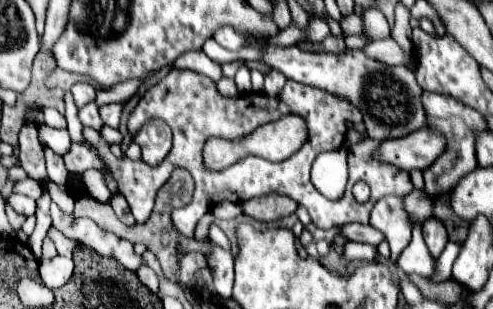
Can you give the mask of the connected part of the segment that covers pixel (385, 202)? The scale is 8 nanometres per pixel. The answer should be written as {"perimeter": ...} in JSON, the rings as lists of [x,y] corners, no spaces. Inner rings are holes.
{"perimeter":[[[386,195],[382,197],[370,215],[370,225],[382,231],[390,243],[390,261],[394,263],[396,257],[402,253],[402,249],[410,243],[410,229],[412,223],[408,223],[408,211],[404,209],[404,197],[398,195]]]}

